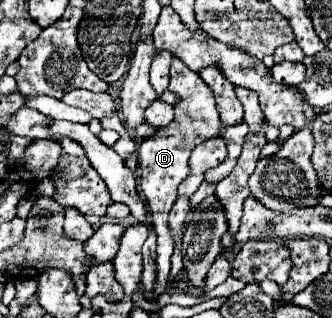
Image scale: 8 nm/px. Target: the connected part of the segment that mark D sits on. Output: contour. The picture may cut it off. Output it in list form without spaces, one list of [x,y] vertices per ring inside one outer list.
[[[178,58],[172,60],[168,90],[180,98],[180,102],[174,104],[174,110],[176,110],[174,122],[168,124],[166,128],[160,128],[152,138],[146,138],[140,142],[140,146],[138,146],[138,168],[136,168],[136,172],[140,170],[140,188],[142,188],[142,194],[146,196],[146,204],[148,204],[148,210],[152,214],[152,224],[158,232],[158,246],[156,246],[158,276],[154,282],[154,292],[152,292],[154,296],[160,296],[168,288],[170,256],[174,252],[172,236],[168,232],[168,212],[174,206],[174,200],[178,198],[178,192],[176,192],[178,184],[190,174],[190,164],[188,164],[190,152],[200,142],[204,142],[208,138],[216,138],[222,132],[222,138],[228,146],[228,156],[224,160],[224,176],[222,176],[222,178],[226,178],[232,172],[232,168],[240,156],[244,136],[248,134],[248,126],[244,120],[238,124],[232,124],[232,128],[222,128],[222,120],[218,116],[218,108],[214,102],[214,92],[210,92],[210,86],[198,76],[198,72],[192,72]]]

